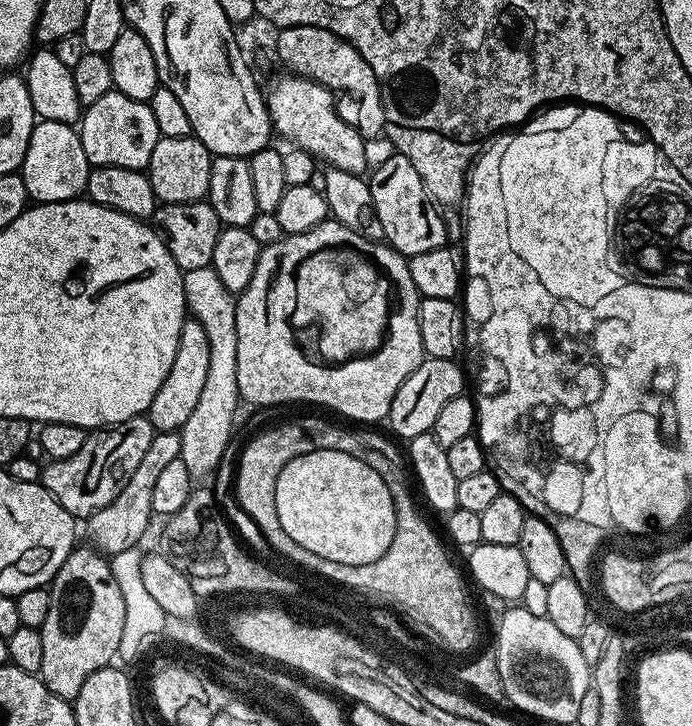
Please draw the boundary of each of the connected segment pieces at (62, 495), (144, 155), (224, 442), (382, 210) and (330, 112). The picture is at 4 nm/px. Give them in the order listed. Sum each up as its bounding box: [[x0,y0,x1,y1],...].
[[39,415,154,518],[78,90,160,169],[180,267,241,478],[370,154,447,257],[266,75,370,176]]

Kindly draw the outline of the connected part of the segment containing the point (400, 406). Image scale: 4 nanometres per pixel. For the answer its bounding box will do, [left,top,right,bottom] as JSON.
[386,358,465,442]

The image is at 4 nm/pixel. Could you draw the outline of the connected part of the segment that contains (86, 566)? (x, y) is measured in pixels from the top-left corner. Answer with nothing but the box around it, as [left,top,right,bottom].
[38,546,126,701]

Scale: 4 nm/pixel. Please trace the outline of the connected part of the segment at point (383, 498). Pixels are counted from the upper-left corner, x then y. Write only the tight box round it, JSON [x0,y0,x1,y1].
[274,448,394,566]

